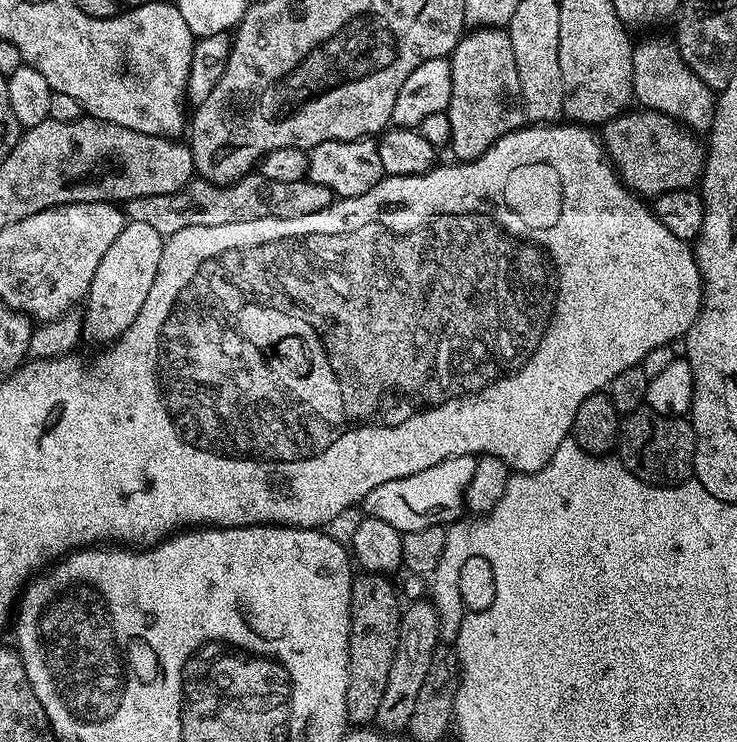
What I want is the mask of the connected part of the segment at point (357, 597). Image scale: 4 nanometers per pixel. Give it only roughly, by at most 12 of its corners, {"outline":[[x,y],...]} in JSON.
{"outline":[[387,575],[352,578],[346,714],[375,721],[402,600]]}

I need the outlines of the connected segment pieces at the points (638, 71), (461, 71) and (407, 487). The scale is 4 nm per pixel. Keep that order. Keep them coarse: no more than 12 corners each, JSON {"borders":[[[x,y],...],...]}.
{"borders":[[[675,43],[633,47],[632,91],[641,107],[706,132],[716,94]],[[504,28],[450,57],[450,152],[477,160],[525,127]],[[475,456],[382,482],[363,511],[402,534],[465,511]]]}

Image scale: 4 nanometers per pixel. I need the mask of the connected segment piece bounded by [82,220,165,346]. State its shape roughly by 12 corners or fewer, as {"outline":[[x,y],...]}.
{"outline":[[128,220],[82,304],[107,346],[138,318],[165,237]]}

